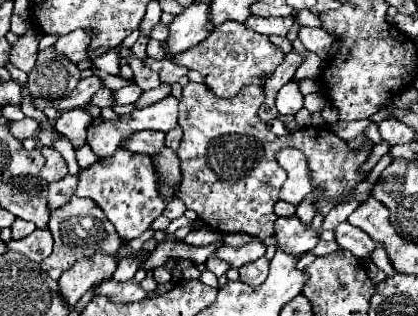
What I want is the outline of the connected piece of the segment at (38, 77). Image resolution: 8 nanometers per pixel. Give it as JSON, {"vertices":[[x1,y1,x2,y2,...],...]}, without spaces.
{"vertices":[[47,47,37,53,37,63,27,73,27,87,39,99,59,99,69,95,79,79,77,65,65,59,65,55,57,55,53,47]]}

